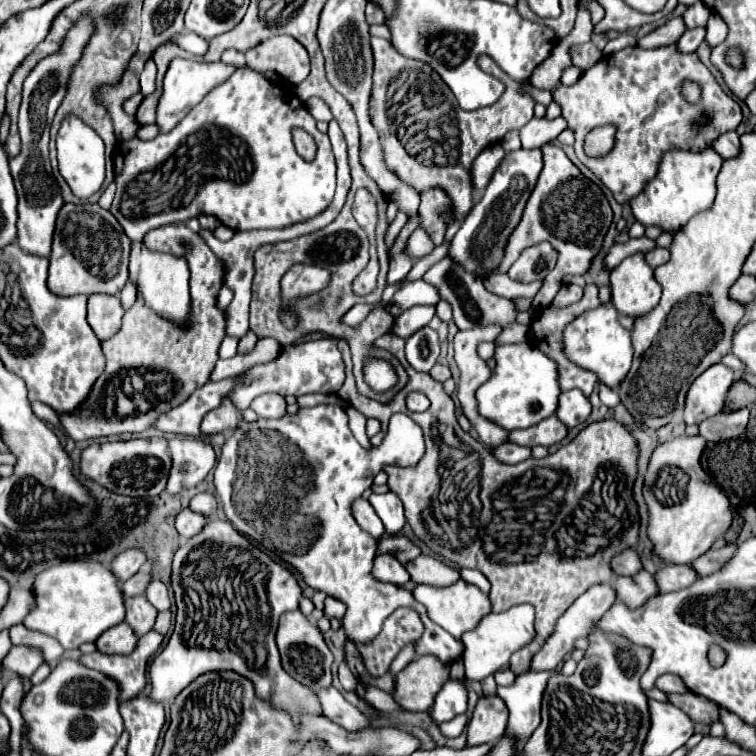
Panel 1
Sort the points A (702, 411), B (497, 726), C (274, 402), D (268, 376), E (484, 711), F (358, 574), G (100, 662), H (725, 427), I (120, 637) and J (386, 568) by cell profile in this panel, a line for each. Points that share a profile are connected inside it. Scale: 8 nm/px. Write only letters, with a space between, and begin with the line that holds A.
A
B E
C
D
F
G
H
I
J

